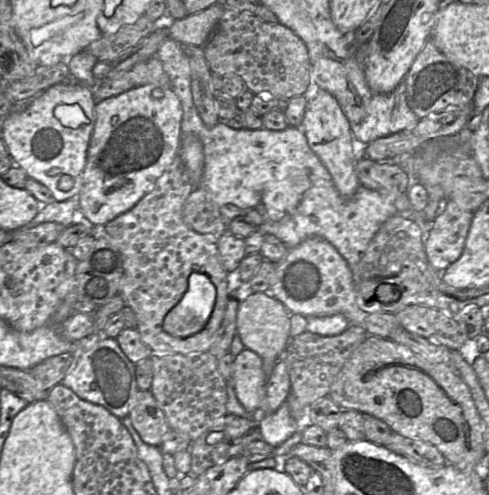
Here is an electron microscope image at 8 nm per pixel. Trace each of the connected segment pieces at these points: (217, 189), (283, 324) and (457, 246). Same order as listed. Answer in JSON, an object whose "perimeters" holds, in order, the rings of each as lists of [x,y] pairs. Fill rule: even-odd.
{"perimeters":[[[[167,38],[162,42],[155,56],[157,56],[161,60],[163,64],[163,69],[171,81],[171,87],[181,100],[183,108],[183,119],[181,124],[182,136],[195,135],[203,145],[203,153],[205,158],[204,171],[200,184],[198,185],[198,187],[195,188],[202,188],[209,194],[211,199],[218,205],[224,221],[226,223],[229,223],[233,219],[239,216],[249,217],[250,220],[255,225],[258,226],[259,232],[262,232],[264,234],[273,234],[274,236],[279,238],[289,249],[297,246],[298,244],[300,244],[302,241],[304,241],[309,237],[315,237],[315,236],[323,237],[328,242],[330,242],[337,249],[337,251],[343,256],[343,258],[347,261],[351,270],[356,269],[356,266],[359,264],[370,242],[372,241],[373,237],[378,232],[382,224],[389,217],[397,213],[394,204],[394,194],[381,195],[379,192],[370,190],[361,185],[351,197],[343,197],[335,187],[332,177],[328,172],[328,170],[326,169],[326,167],[324,166],[324,164],[322,163],[322,161],[309,147],[307,138],[300,127],[289,126],[282,131],[268,130],[265,128],[257,130],[246,129],[246,128],[233,129],[223,121],[219,121],[216,125],[212,127],[207,126],[201,119],[201,116],[194,104],[191,91],[190,58],[185,54],[183,50],[183,45],[173,39]]],[[[246,292],[237,313],[237,333],[246,349],[257,353],[262,359],[279,359],[290,340],[291,313],[269,293]]],[[[446,201],[425,242],[427,257],[436,270],[447,269],[462,255],[473,214]]]]}

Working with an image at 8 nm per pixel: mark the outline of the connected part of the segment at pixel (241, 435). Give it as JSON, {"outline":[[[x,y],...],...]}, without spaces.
{"outline":[[[226,414],[191,442],[191,469],[187,475],[197,479],[207,469],[240,456],[250,443],[262,439],[258,421]]]}

